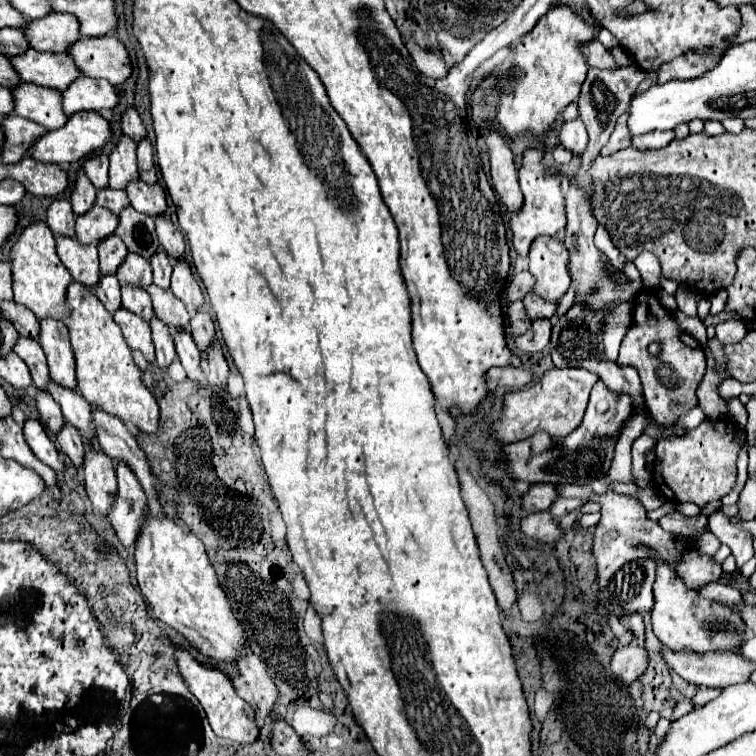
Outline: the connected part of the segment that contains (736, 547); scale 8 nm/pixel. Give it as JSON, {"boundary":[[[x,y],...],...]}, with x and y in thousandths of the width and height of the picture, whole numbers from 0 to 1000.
{"boundary":[[[944,677],[939,683],[939,701],[955,720],[968,728],[976,751],[981,751],[981,746],[995,738],[995,706],[987,704],[981,696],[968,693],[960,680]]]}

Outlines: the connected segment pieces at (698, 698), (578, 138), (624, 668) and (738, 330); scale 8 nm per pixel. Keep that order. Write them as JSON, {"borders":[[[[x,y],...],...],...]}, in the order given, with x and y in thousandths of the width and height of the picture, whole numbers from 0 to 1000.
{"borders":[[[[931,910],[931,913],[926,913],[926,915],[918,921],[918,931],[921,931],[921,934],[929,934],[929,931],[944,926],[952,915],[955,915],[952,910]]],[[[759,156],[759,159],[751,159],[743,164],[743,172],[741,172],[741,188],[749,193],[749,198],[754,201],[765,201],[770,204],[775,198],[775,190],[778,190],[778,180],[775,180],[775,169],[770,164],[767,156]]],[[[833,849],[812,862],[810,889],[825,902],[836,902],[844,894],[849,894],[854,881],[857,881],[857,862],[852,854],[844,854],[841,849]]],[[[960,423],[960,426],[952,426],[946,434],[947,447],[955,452],[955,455],[971,455],[971,452],[979,452],[989,434],[981,423]]]]}

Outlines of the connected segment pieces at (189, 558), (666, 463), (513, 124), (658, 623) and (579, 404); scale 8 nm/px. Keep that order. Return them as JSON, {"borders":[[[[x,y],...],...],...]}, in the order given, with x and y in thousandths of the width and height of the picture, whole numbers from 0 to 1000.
{"borders":[[[[201,680],[193,683],[180,720],[180,762],[204,817],[238,836],[265,865],[291,878],[315,876],[328,839],[312,820],[267,717],[254,704],[243,706],[228,683],[217,680],[214,688]]],[[[934,553],[923,566],[905,579],[870,582],[862,632],[868,648],[884,661],[915,664],[926,672],[944,661],[955,661],[974,638],[974,606],[979,587],[974,585],[974,566],[966,558]]],[[[751,5],[728,11],[683,61],[683,66],[661,85],[624,127],[624,153],[630,161],[656,164],[667,169],[672,180],[688,175],[704,175],[720,180],[730,168],[739,149],[765,130],[770,106],[778,95],[775,74],[767,69],[770,58],[788,50],[794,29],[786,26],[780,34],[757,16]]],[[[870,746],[870,762],[865,770],[862,828],[870,847],[892,862],[907,860],[931,865],[952,860],[979,860],[989,847],[987,825],[981,823],[981,815],[976,810],[971,810],[960,799],[929,791],[921,780],[910,778],[889,751],[881,751],[881,746]]],[[[772,487],[725,489],[714,505],[698,508],[690,516],[669,521],[669,526],[667,526],[669,542],[667,542],[667,550],[653,561],[651,577],[661,587],[693,582],[696,577],[704,577],[706,571],[714,571],[714,569],[722,569],[730,577],[751,577],[770,558],[780,516],[791,500],[794,500],[791,495],[783,495]]]]}

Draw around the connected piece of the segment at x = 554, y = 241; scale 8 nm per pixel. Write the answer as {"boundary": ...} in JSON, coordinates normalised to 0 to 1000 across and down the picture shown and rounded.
{"boundary":[[[712,312],[706,317],[706,323],[701,325],[701,360],[709,365],[706,389],[717,392],[720,397],[741,397],[743,389],[749,386],[749,381],[757,373],[754,360],[751,360],[751,347],[754,347],[751,331],[738,315],[733,315],[733,312]]]}

